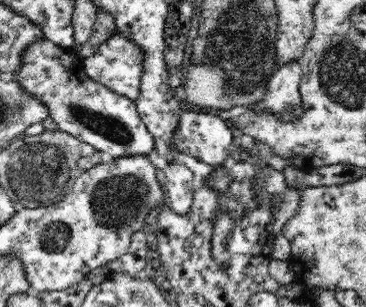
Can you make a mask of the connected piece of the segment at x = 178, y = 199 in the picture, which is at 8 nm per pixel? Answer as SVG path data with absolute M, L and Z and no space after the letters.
M174 160L167 166L163 188L168 197L167 206L178 215L185 216L193 206L194 175L182 161Z

